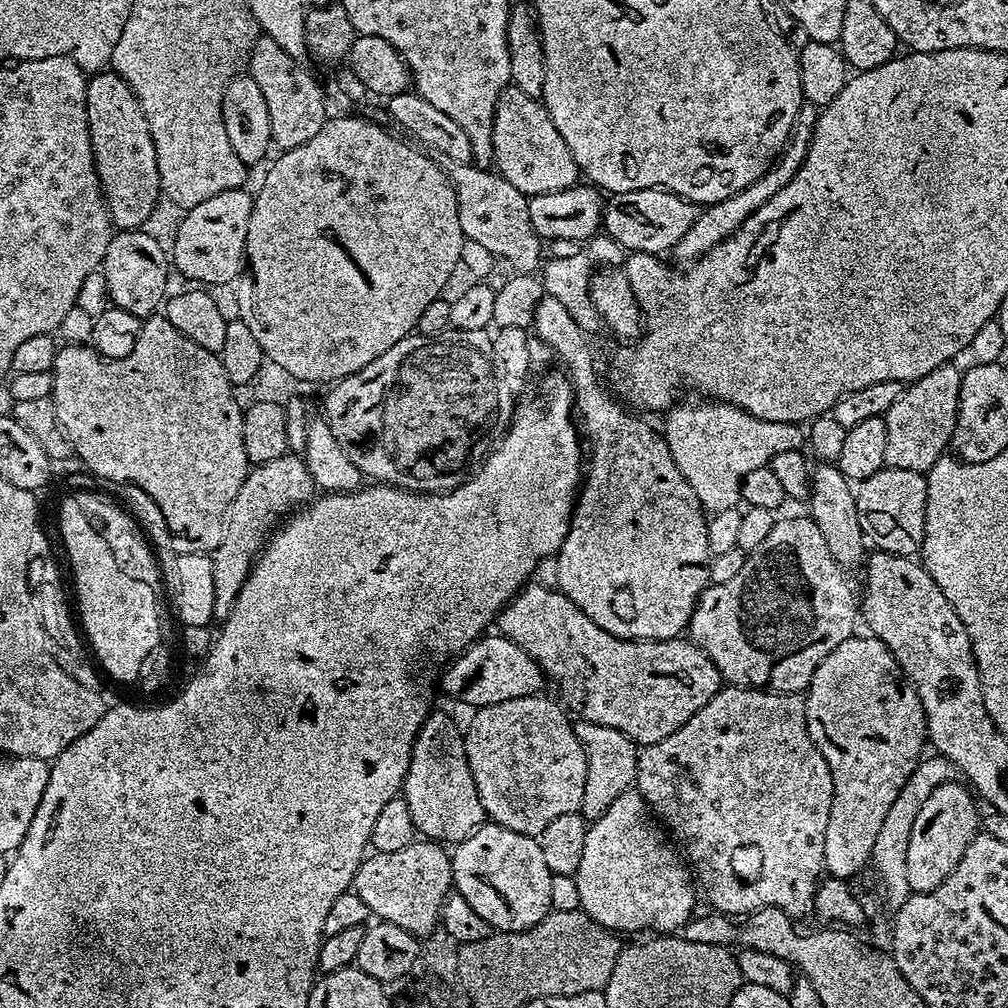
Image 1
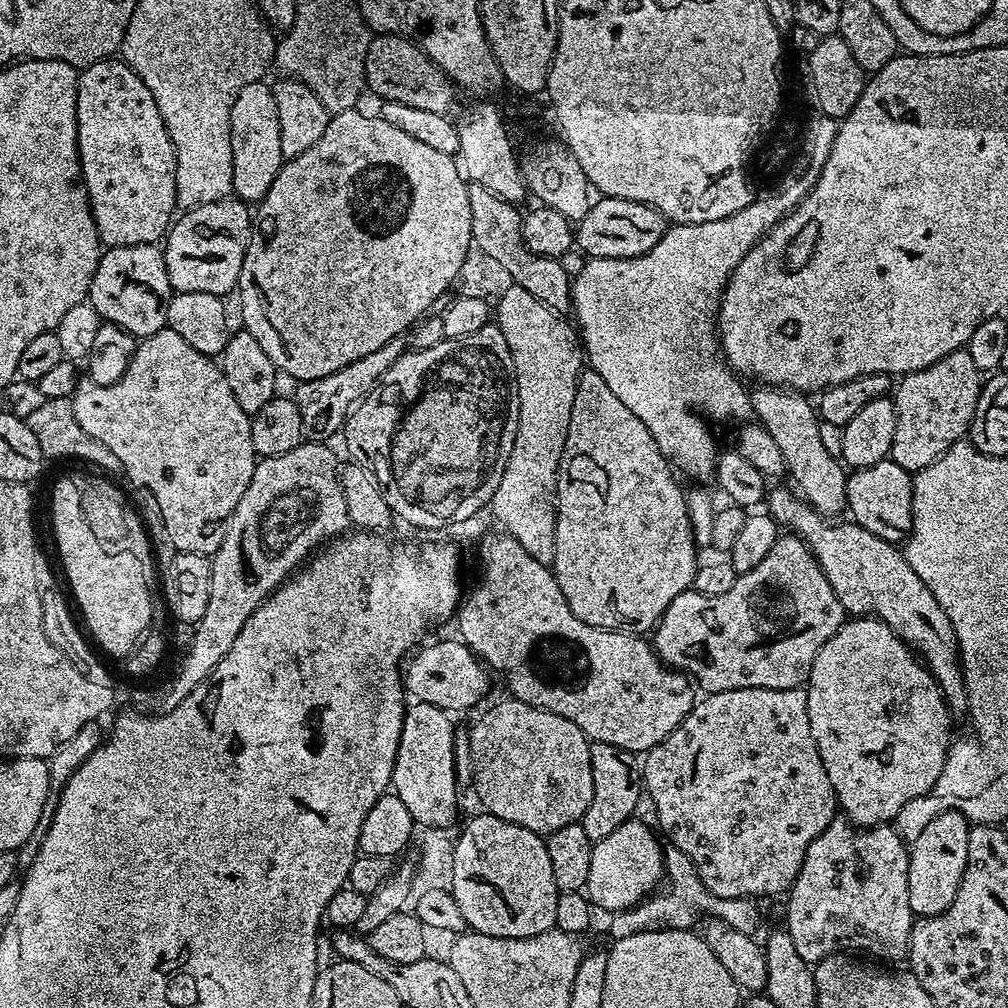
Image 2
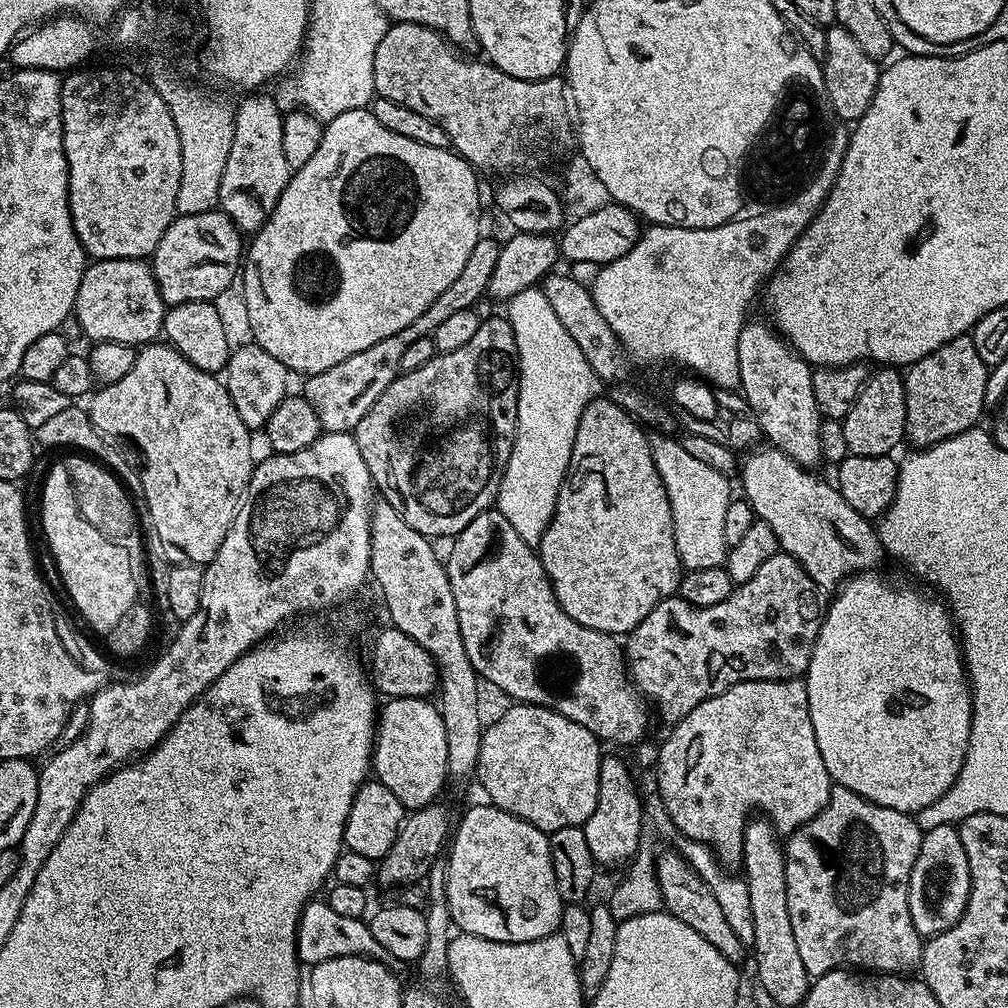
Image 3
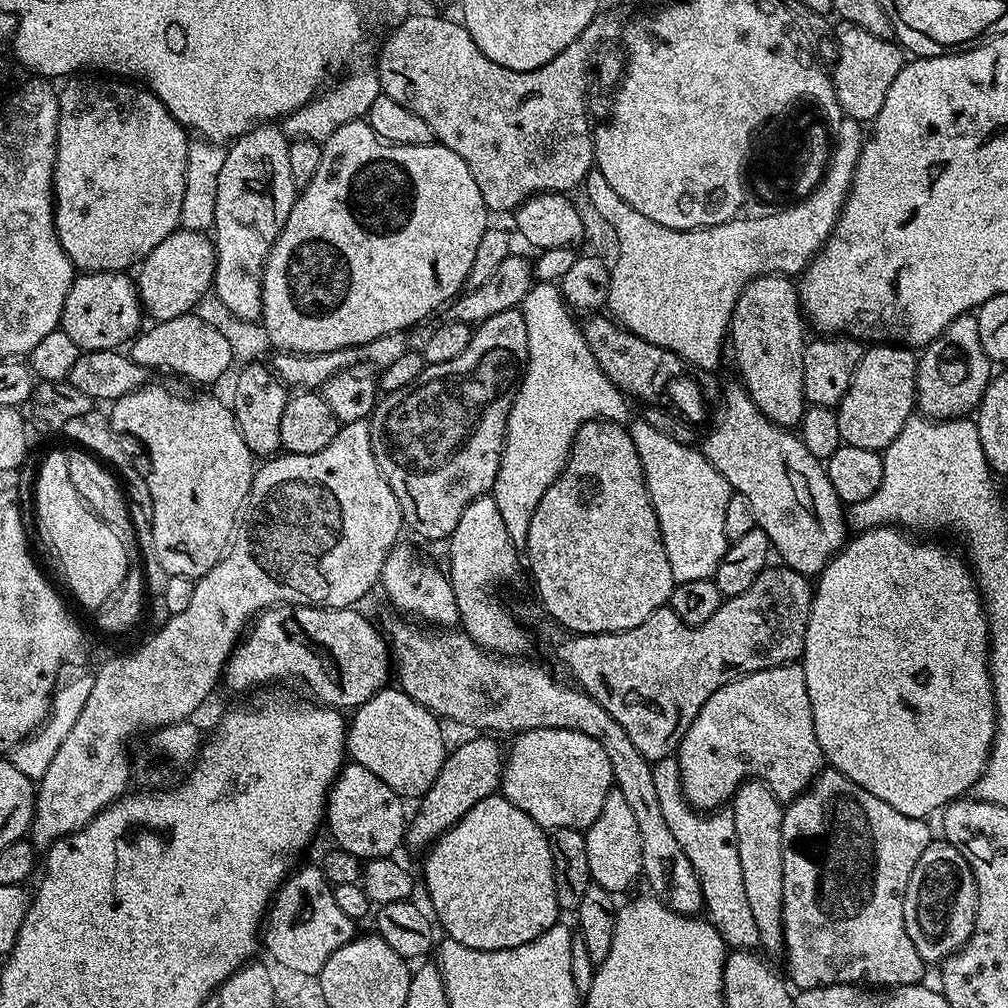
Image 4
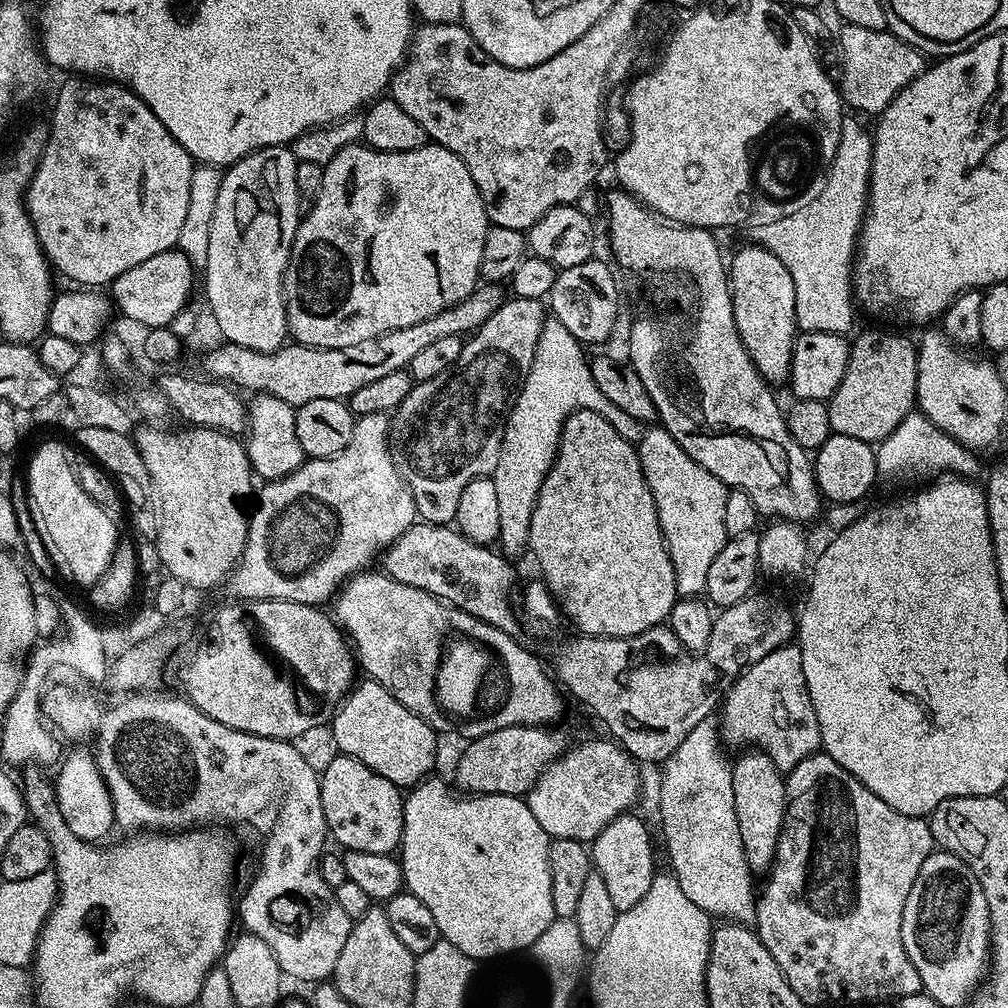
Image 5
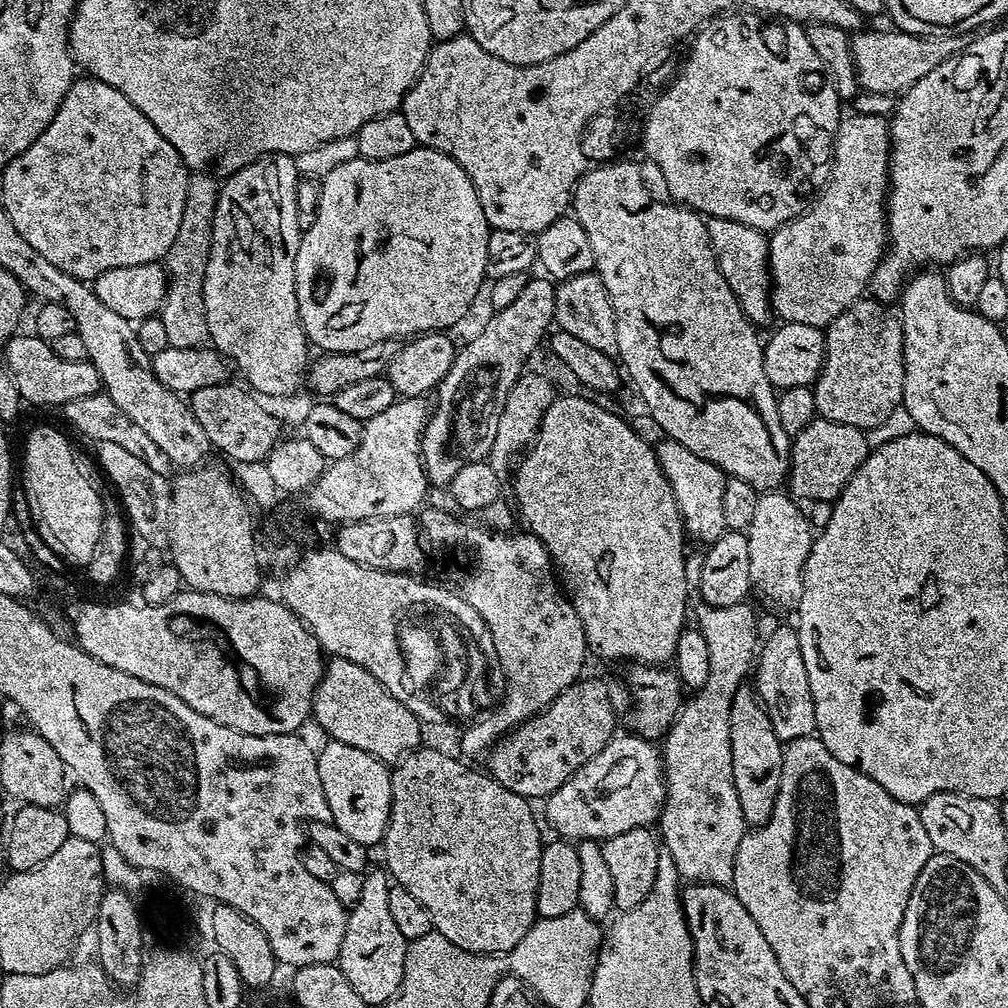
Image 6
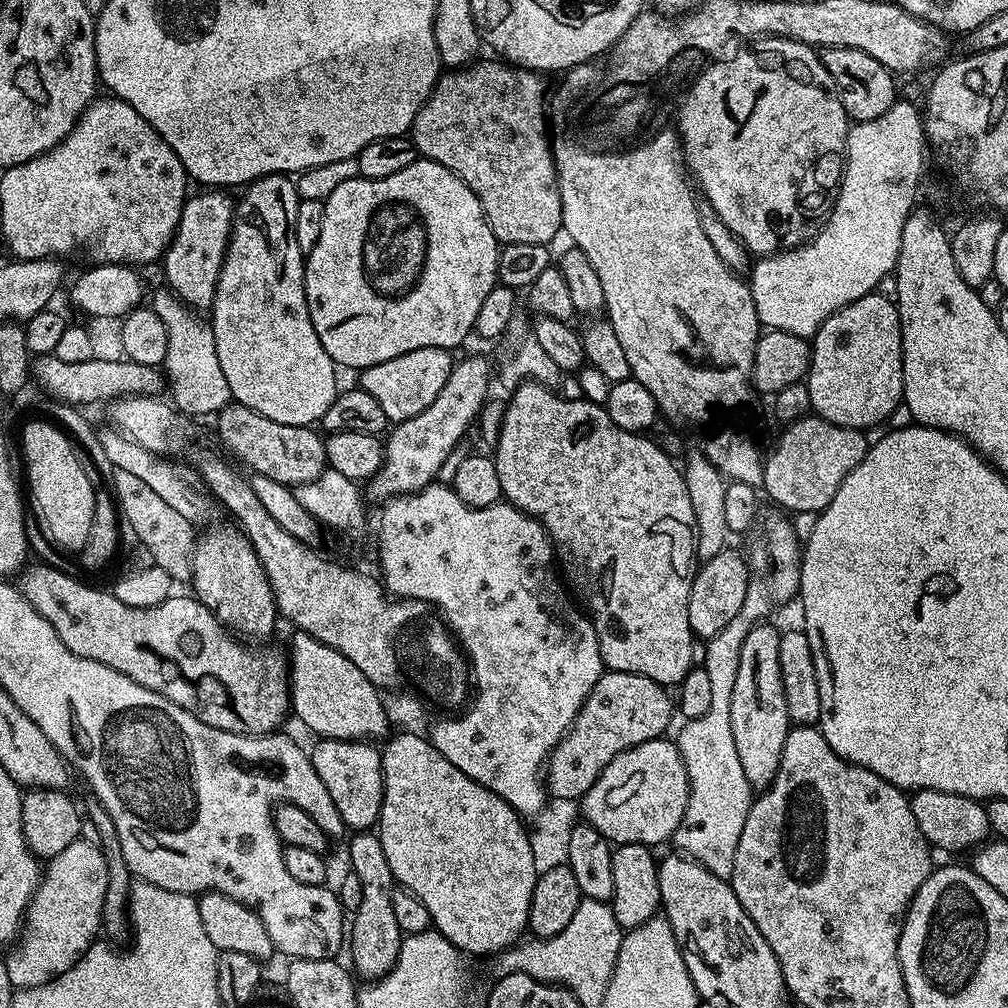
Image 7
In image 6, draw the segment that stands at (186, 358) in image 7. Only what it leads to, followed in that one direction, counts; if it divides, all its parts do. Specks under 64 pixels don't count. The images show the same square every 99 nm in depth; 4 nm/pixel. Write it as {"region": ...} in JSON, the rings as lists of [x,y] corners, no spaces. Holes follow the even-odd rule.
{"region":[[[192,174],[186,186],[186,210],[182,210],[182,223],[178,225],[178,238],[162,261],[168,277],[168,293],[164,307],[158,313],[162,326],[166,326],[169,345],[178,348],[199,348],[209,339],[206,304],[203,301],[203,280],[212,245],[214,210],[218,206],[221,181],[212,174]]]}

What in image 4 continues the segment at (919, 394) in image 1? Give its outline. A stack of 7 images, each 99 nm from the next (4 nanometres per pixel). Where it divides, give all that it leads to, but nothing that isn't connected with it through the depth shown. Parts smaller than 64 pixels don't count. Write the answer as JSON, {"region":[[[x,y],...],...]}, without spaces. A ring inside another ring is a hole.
{"region":[[[969,314],[954,318],[939,338],[919,353],[916,361],[916,408],[930,420],[955,420],[975,413],[986,386],[992,381],[994,364],[986,358],[978,339],[978,322]]]}

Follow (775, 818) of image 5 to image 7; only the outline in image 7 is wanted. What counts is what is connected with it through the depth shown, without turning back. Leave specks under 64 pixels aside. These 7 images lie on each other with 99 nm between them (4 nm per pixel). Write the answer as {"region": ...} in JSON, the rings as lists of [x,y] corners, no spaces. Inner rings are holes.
{"region":[[[761,622],[752,625],[750,634],[746,636],[746,642],[742,644],[742,654],[738,660],[738,679],[734,682],[734,694],[730,694],[730,730],[734,734],[734,747],[738,750],[738,759],[742,761],[742,771],[746,773],[746,782],[750,782],[750,786],[754,790],[769,788],[774,782],[774,778],[778,774],[778,766],[782,762],[782,746],[786,746],[786,738],[790,731],[790,721],[788,719],[788,711],[786,710],[786,694],[782,686],[782,666],[778,662],[780,633],[781,629],[779,627],[775,628],[772,622]]]}

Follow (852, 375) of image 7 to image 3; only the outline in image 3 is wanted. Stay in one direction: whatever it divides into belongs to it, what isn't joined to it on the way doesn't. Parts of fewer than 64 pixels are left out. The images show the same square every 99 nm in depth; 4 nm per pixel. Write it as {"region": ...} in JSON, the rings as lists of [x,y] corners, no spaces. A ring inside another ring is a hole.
{"region":[[[880,366],[869,375],[854,406],[844,415],[846,446],[853,456],[886,456],[895,453],[900,440],[905,439],[906,390],[901,373],[892,366]]]}

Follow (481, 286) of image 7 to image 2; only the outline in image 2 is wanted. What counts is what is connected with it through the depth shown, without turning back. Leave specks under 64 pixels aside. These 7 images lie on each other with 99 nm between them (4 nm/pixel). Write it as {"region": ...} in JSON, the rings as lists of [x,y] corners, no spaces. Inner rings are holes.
{"region":[[[361,110],[338,112],[329,119],[326,134],[293,160],[285,160],[278,170],[270,190],[255,205],[252,238],[242,262],[238,289],[242,298],[243,331],[248,332],[258,341],[258,346],[266,350],[266,358],[281,373],[293,376],[293,381],[313,380],[329,376],[348,369],[350,362],[374,354],[378,346],[386,346],[390,338],[403,336],[429,311],[428,307],[455,282],[462,273],[462,264],[469,251],[474,248],[470,230],[470,194],[469,181],[459,163],[453,157],[441,154],[410,138],[403,130],[390,126],[378,114],[367,116]]]}

